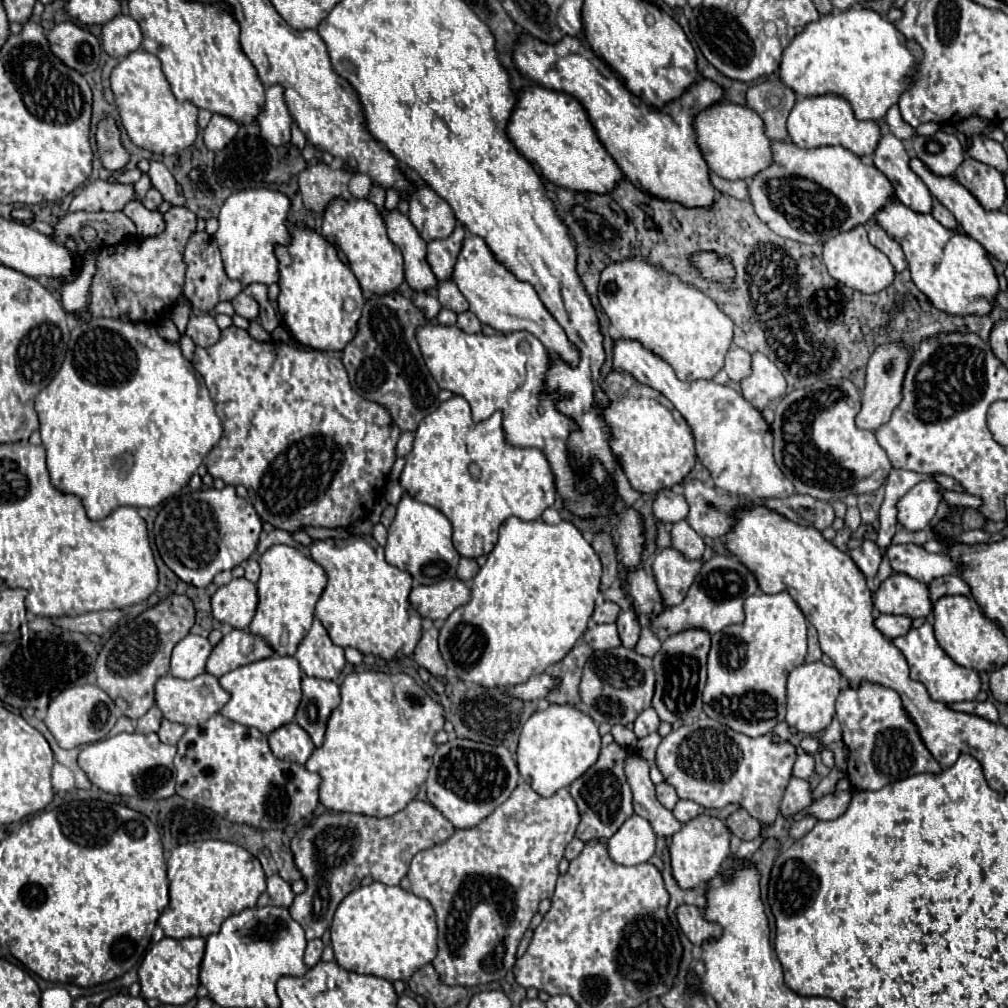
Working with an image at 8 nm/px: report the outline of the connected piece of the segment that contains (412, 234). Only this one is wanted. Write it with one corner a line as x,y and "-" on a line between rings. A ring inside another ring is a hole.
383,211
389,239
401,249
405,259
405,283
417,291
425,293
427,289
437,287
437,277
433,275
427,263
427,243
417,235
415,227
409,223
407,215
399,211

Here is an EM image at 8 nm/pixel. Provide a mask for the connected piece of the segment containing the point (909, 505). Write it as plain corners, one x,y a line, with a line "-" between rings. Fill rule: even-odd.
921,481
913,489
909,489
897,501
897,523
907,531
925,529
941,501
939,485
935,481

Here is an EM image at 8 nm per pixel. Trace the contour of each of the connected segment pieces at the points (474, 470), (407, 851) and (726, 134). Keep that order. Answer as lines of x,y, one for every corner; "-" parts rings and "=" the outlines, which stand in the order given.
455,395
429,413
415,431
415,443
405,457
401,487
417,501
439,509
453,527
453,547
461,557
489,555
499,525
515,515
523,521
539,519
555,503
551,467
539,449
519,449
505,443
501,413
473,423
469,403
=
413,799
403,811
395,813
393,817
383,817
383,819
367,817
367,815
353,815
353,813
329,813
329,811
315,817
315,821
311,821
307,827
297,831
297,835
291,839
295,867
299,869
299,873
303,875
303,879
307,883
307,889
301,895
297,895
289,907
291,917
303,927
307,939
321,937
325,933
325,929
331,925
337,905
365,877
373,877
375,881
381,881
385,885
399,885
399,881
409,871
409,863
411,863
413,855
447,841
453,835
453,831
455,831
455,827
431,803
417,801
417,799
=
721,99
719,103
697,113
693,129
707,167
723,179
751,179
757,171
761,171
761,167
765,167
765,163
769,163
771,141
761,127
761,117
745,105

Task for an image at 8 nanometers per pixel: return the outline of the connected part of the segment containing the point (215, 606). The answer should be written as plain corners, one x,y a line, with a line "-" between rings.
245,577
233,579
215,591
211,599
213,617
219,623
227,623
233,629
245,629
257,609
257,587

